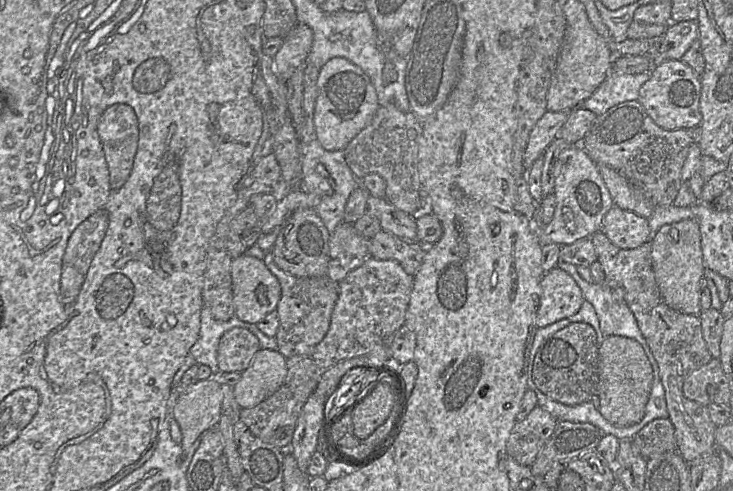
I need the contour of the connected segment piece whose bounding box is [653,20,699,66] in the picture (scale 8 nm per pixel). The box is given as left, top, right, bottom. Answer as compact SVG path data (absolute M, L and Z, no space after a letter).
M697 21L670 23L660 38L653 66L660 65L667 60L681 60L684 53L697 39L699 39Z

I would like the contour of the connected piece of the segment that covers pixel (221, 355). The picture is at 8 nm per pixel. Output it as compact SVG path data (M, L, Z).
M231 328L222 335L218 344L219 373L242 373L259 349L259 339L247 328Z

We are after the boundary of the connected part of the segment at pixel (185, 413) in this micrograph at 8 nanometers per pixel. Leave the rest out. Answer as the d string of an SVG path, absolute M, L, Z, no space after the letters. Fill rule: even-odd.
M214 375L196 381L176 399L172 399L170 411L180 426L182 447L189 449L200 435L217 427L222 415L221 384Z

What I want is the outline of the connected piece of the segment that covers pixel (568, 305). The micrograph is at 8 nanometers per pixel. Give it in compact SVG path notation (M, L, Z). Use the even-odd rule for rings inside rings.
M559 267L546 272L541 281L537 327L543 328L576 314L584 301L572 276Z

